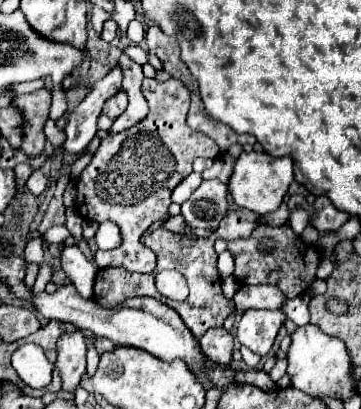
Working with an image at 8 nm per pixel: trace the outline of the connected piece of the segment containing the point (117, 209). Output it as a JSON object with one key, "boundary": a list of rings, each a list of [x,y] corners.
{"boundary":[[[144,78],[142,94],[150,106],[148,116],[136,126],[104,138],[76,184],[76,210],[80,216],[92,222],[110,220],[122,234],[122,244],[118,248],[97,250],[94,254],[94,262],[100,269],[120,267],[131,272],[152,272],[156,268],[156,256],[140,242],[142,234],[154,222],[168,220],[168,208],[172,204],[170,194],[192,172],[192,162],[198,156],[218,156],[218,146],[212,138],[188,128],[186,112],[190,106],[190,92],[180,80],[170,78],[160,82],[156,78]]]}

